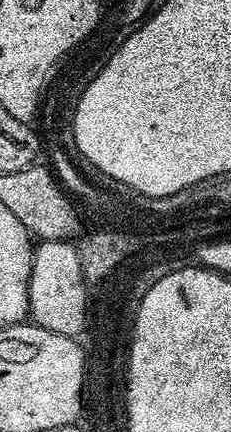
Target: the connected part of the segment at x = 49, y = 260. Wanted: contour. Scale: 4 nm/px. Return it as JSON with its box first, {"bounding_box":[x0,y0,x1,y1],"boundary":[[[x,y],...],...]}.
{"bounding_box":[27,239,89,335],"boundary":[[[45,239],[34,248],[27,310],[30,322],[58,335],[84,330],[84,323],[89,316],[88,290],[79,259],[79,247],[74,242]]]}

